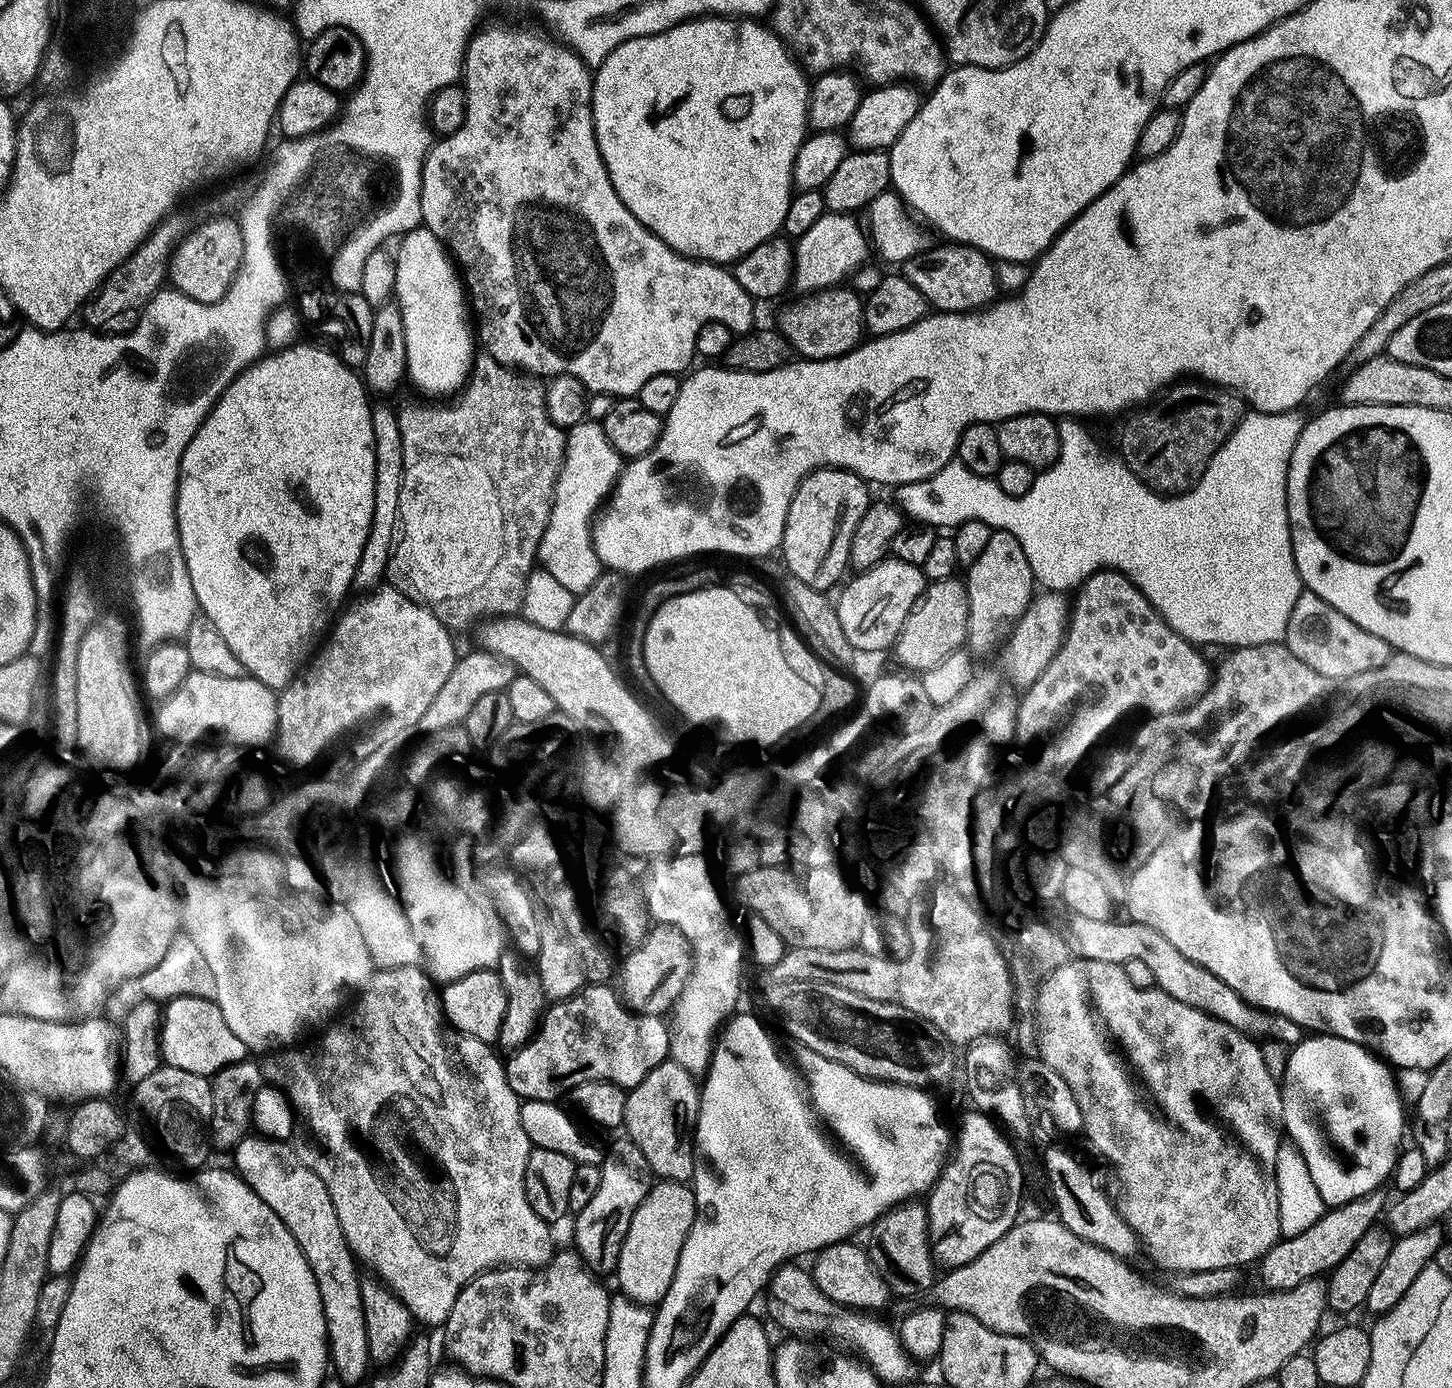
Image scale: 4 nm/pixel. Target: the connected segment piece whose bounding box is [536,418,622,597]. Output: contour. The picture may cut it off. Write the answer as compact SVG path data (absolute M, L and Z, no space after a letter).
M585 418L580 424L574 425L572 428L567 429L565 438L565 452L564 460L561 462L560 470L557 474L555 484L552 490L552 509L548 515L548 521L546 522L546 528L540 539L540 545L536 551L538 557L539 567L545 568L547 572L554 577L562 586L566 586L566 590L570 590L573 597L581 596L586 590L590 590L590 586L594 586L594 582L602 575L602 565L598 554L594 550L592 545L592 526L594 523L594 517L597 515L598 509L607 501L611 491L616 486L616 480L620 477L620 469L622 467L622 457L618 454L618 450L614 450L614 446L610 446L610 438L606 438L604 433L603 423L592 421L592 418Z

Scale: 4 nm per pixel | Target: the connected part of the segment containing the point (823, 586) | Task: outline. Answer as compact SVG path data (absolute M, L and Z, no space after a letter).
M817 468L804 477L804 481L796 488L786 514L786 526L782 534L779 551L784 552L784 564L787 575L806 582L806 586L814 586L814 590L828 592L841 583L840 575L849 567L848 555L852 549L852 539L856 533L862 514L870 506L868 500L869 485L858 474L848 472L845 468Z

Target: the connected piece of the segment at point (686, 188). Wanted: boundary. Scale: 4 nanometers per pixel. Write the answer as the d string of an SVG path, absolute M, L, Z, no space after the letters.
M697 16L694 20L683 20L672 28L658 34L639 36L622 42L595 69L592 78L592 117L594 134L602 162L610 174L610 182L622 198L626 210L642 222L666 246L675 252L690 257L691 260L706 260L710 264L731 265L744 256L754 246L765 244L783 229L786 210L794 195L792 163L802 146L808 126L809 77L796 63L788 47L777 38L767 23L756 18L729 18L727 16Z

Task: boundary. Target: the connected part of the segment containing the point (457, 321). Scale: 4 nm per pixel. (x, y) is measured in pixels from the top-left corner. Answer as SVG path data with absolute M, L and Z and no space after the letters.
M426 227L415 228L399 237L400 249L394 252L396 264L395 303L400 305L402 326L406 334L406 354L414 365L414 372L420 376L461 376L467 377L473 364L474 336L468 333L470 320L464 317L466 312L466 289L462 277L444 244Z

